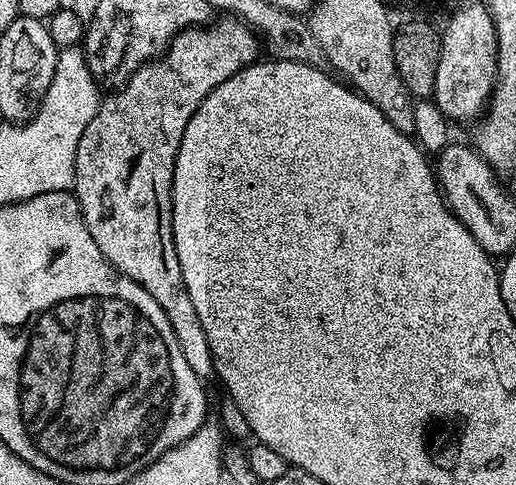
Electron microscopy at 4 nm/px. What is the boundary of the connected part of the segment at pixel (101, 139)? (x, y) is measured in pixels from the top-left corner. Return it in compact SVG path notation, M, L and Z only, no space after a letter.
M220 16L205 25L190 26L187 30L180 30L172 37L163 54L153 58L145 66L139 66L130 76L128 82L113 89L109 93L112 95L109 98L107 95L101 101L98 112L94 112L94 120L90 120L90 124L86 124L86 132L82 132L82 140L78 140L74 193L78 204L82 208L86 228L90 232L90 236L94 236L94 244L98 244L102 256L106 256L106 260L117 274L124 274L130 280L134 280L142 288L146 288L146 292L150 292L150 296L154 296L154 300L158 300L158 304L162 304L162 308L174 328L174 336L178 336L178 344L182 348L182 356L186 356L186 364L190 364L190 368L194 368L194 372L202 380L208 380L208 377L211 379L214 371L212 369L212 357L210 356L210 344L206 344L206 332L202 332L202 320L198 320L198 312L194 312L194 304L190 304L190 296L186 292L186 284L182 280L182 268L178 264L178 252L174 248L174 232L172 231L174 164L178 156L178 148L182 144L182 132L186 132L186 124L190 124L190 116L194 116L194 112L198 112L202 100L206 100L206 96L210 96L210 92L214 92L214 88L218 88L218 84L222 84L222 80L230 80L230 76L234 76L239 70L245 70L246 67L251 66L253 62L261 57L261 54L262 42L256 31L245 24L241 18L235 16Z

